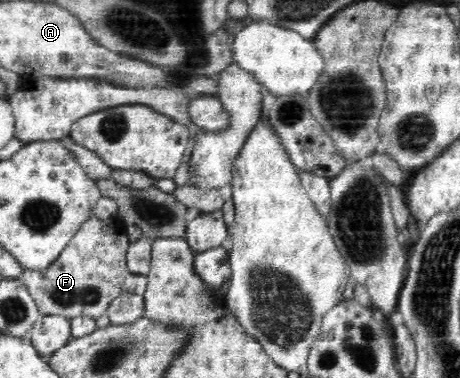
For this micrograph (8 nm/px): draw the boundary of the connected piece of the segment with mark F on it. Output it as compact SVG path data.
M114 214L101 219L91 216L69 240L67 247L51 267L43 272L24 269L23 282L36 301L42 316L61 315L65 318L106 315L109 304L123 291L122 285L130 274L126 265L129 236L126 223Z

